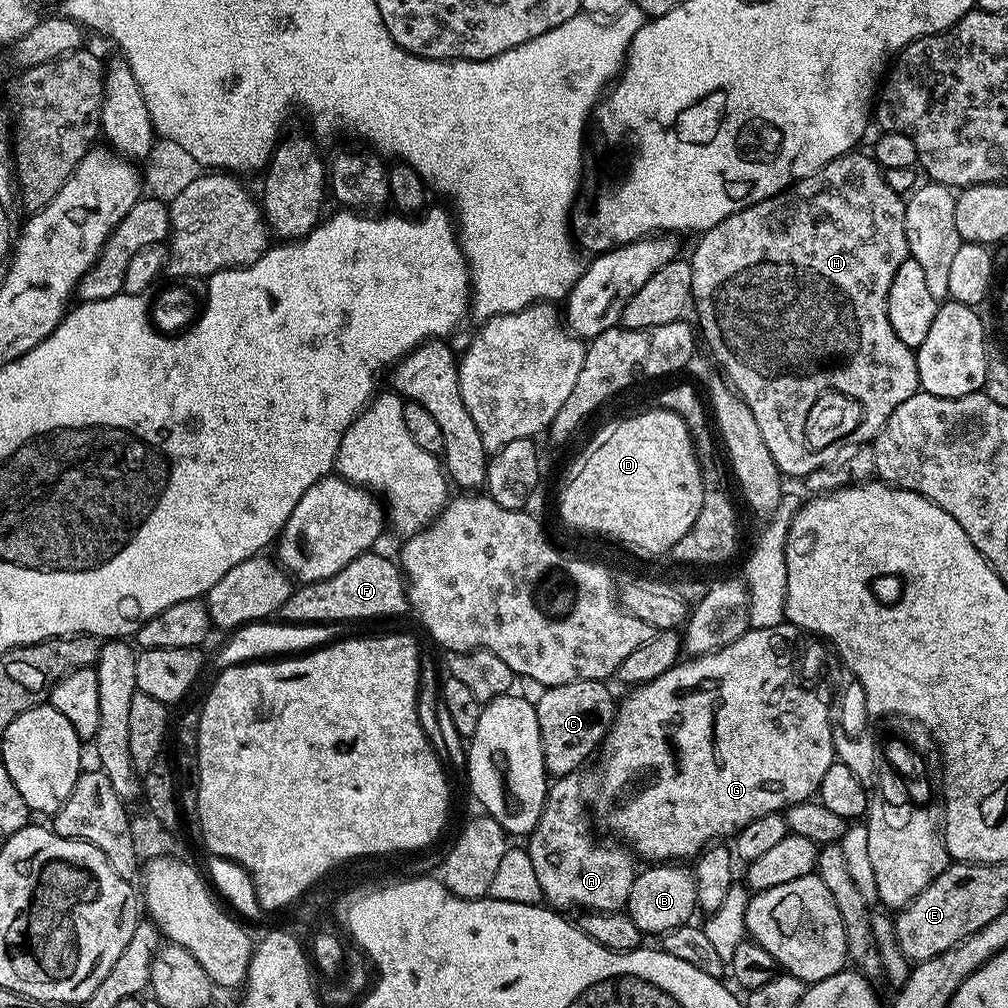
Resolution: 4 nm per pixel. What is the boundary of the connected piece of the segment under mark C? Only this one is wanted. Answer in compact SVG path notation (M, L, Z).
M575 680L574 682L559 684L553 688L545 687L542 699L536 703L536 713L538 714L538 730L542 738L544 765L549 777L555 778L579 773L581 771L579 768L591 756L593 759L594 753L601 747L618 711L617 697L612 697L612 692L607 688L608 686L603 680Z

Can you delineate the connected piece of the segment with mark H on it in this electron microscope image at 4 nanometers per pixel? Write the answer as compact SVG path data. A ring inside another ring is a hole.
M853 150L847 156L839 156L836 160L830 161L825 168L820 168L812 176L796 181L791 188L773 196L771 200L763 200L743 208L741 212L730 214L697 239L700 241L697 242L692 256L690 255L692 304L694 312L696 308L697 318L700 319L699 335L703 343L704 340L708 343L717 365L724 361L724 352L728 352L728 348L732 348L732 352L736 352L740 360L748 360L748 356L764 360L768 352L776 352L776 356L781 356L780 348L784 348L784 359L796 356L796 352L800 352L800 356L812 356L812 364L808 364L807 371L815 369L824 372L828 380L836 380L836 390L841 397L859 402L868 416L871 412L876 412L876 416L885 416L887 420L890 414L894 414L894 410L898 410L898 406L902 406L902 402L906 402L906 398L921 391L915 351L911 347L908 349L907 342L892 329L892 320L888 317L888 296L893 295L893 274L898 270L898 266L902 266L904 261L909 259L909 254L904 221L906 200L884 181L883 175L885 176L885 173L871 155L863 156L860 150Z

